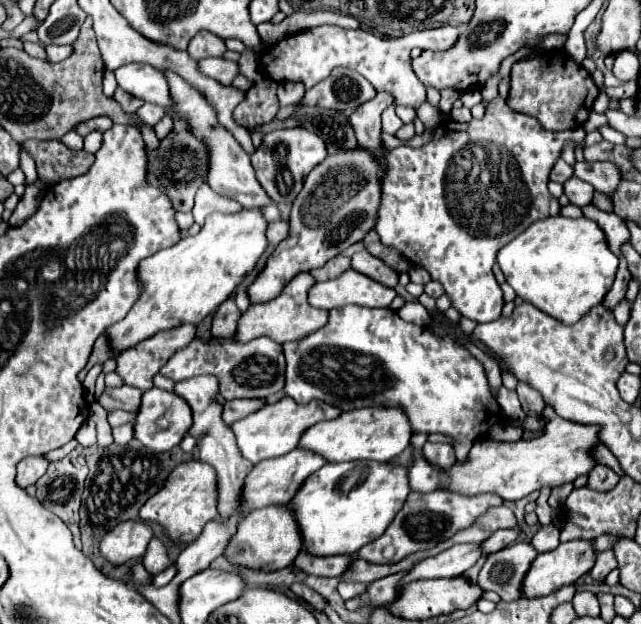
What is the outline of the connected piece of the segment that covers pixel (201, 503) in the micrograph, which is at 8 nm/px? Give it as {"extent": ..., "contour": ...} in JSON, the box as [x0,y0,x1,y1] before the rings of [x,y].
{"extent":[139,460,219,544],"contour":[[[189,460],[185,464],[179,464],[171,472],[169,480],[165,480],[165,486],[143,504],[139,516],[141,520],[159,522],[175,544],[193,542],[203,532],[205,524],[211,520],[217,520],[219,516],[217,512],[217,476],[211,464],[205,464],[199,460]]]}

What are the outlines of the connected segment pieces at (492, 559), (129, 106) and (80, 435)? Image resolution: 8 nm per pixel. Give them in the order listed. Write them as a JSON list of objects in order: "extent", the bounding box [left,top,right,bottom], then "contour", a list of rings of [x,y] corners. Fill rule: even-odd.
[{"extent":[477,544,539,600],"contour":[[[511,544],[509,548],[487,556],[487,562],[479,572],[477,584],[483,590],[495,590],[501,596],[501,600],[517,600],[523,596],[521,578],[525,578],[529,564],[533,564],[537,556],[539,552],[531,544]]]},{"extent":[113,88,145,112],"contour":[[[117,88],[117,92],[115,92],[113,98],[121,104],[121,108],[123,108],[125,112],[137,112],[137,108],[141,108],[141,104],[145,104],[143,100],[139,100],[139,98],[135,98],[135,96],[123,92],[121,88]]]},{"extent":[77,424,97,446],"contour":[[[83,424],[81,428],[79,428],[79,432],[77,432],[77,442],[81,444],[81,446],[93,446],[93,444],[97,444],[97,438],[95,438],[95,424]]]}]

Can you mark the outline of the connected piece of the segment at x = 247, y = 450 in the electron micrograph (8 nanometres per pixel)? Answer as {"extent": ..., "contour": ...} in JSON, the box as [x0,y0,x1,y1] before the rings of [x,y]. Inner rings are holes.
{"extent":[231,396,341,464],"contour":[[[283,396],[283,400],[237,420],[231,428],[233,428],[233,434],[237,438],[237,446],[239,446],[241,454],[249,462],[257,464],[265,458],[277,458],[277,456],[289,454],[291,450],[297,448],[301,434],[309,426],[323,422],[323,420],[333,420],[339,414],[341,414],[341,408],[333,408],[333,404],[321,404],[321,400],[311,400],[309,404],[297,404],[293,398]]]}

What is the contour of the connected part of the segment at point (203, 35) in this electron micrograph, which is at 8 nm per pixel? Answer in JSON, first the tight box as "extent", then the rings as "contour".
{"extent":[187,30,227,60],"contour":[[[207,30],[199,32],[199,34],[189,42],[189,48],[187,48],[189,56],[195,58],[195,60],[209,58],[209,56],[223,56],[225,50],[227,50],[227,48],[225,48],[225,42],[223,42],[219,36],[207,32]]]}

